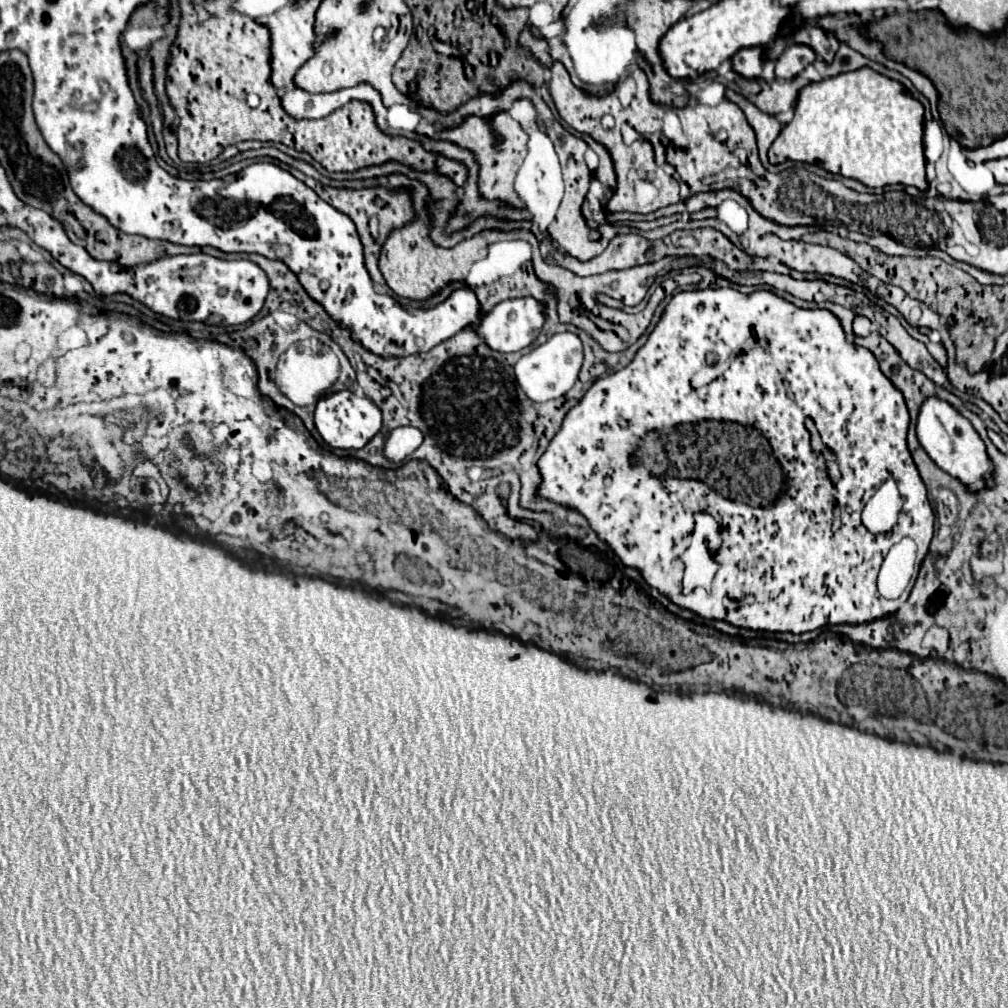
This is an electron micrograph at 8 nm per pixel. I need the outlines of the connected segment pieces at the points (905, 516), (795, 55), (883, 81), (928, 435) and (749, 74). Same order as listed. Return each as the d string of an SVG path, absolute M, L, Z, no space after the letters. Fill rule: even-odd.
M717 288L717 290L693 290L693 292L679 292L675 294L669 304L665 306L663 314L661 314L661 320L659 324L653 328L653 332L649 334L647 342L635 352L633 360L619 372L613 372L609 374L607 378L601 378L597 380L587 392L585 396L565 414L563 422L561 422L561 428L559 432L551 438L547 450L543 452L543 456L537 460L537 468L539 468L539 474L541 474L541 484L537 488L537 494L543 496L545 500L551 500L555 504L561 504L565 508L571 508L571 510L577 510L579 514L583 514L591 528L595 530L595 534L599 536L599 540L605 540L609 544L609 548L619 556L619 560L629 566L629 568L637 568L641 572L641 576L645 578L645 582L653 588L657 588L663 596L667 596L671 602L675 602L677 606L683 606L683 608L689 608L693 610L695 614L703 616L703 618L709 618L709 620L725 620L733 626L739 626L739 628L749 628L749 630L767 630L767 632L793 632L793 634L803 634L803 632L811 632L811 630L817 630L821 626L827 626L827 624L867 624L867 622L873 622L877 618L883 618L883 616L891 616L899 610L899 606L908 598L917 577L915 573L918 573L923 558L927 556L929 552L929 544L933 538L933 510L929 506L929 500L927 497L927 490L923 486L923 480L919 478L919 472L913 464L913 458L911 458L911 452L907 448L907 428L909 428L909 412L907 412L907 406L905 406L905 400L903 400L903 394L883 376L883 372L879 370L879 364L875 362L875 356L867 350L867 348L861 348L853 342L849 342L845 338L845 332L839 324L839 320L829 312L829 310L803 310L803 308L797 308L793 306L791 302L785 302L783 298L775 296L773 292L769 290L757 290L757 292L751 292L751 294L743 294L735 288ZM707 352L715 352L719 358L717 358L717 364L715 364L715 372L711 376L711 382L705 384L705 386L699 386L699 388L693 388L691 380L697 372L701 372L703 368L707 368L707 362L705 362L705 354ZM699 418L707 418L707 420L731 420L731 422L741 422L741 424L753 424L755 428L759 428L765 438L769 440L769 444L773 446L773 454L779 458L779 464L781 468L785 470L785 478L787 478L787 492L785 496L781 498L781 502L777 502L773 508L751 508L749 504L743 504L743 502L733 502L733 500L727 500L723 496L719 496L717 492L713 492L709 486L705 486L703 482L699 480L691 479L678 479L678 478L661 478L660 476L653 476L649 470L644 466L635 466L631 462L631 452L633 448L639 444L639 438L643 438L649 430L659 430L659 428L671 428L675 424L689 424L689 422L699 422ZM807 418L815 424L815 428L819 430L821 434L821 440L837 454L837 460L839 460L839 470L841 470L841 478L837 484L833 484L829 480L829 470L825 466L825 460L821 456L817 456L817 452L813 450L811 446L811 432L807 430ZM887 478L895 478L897 480L898 489L901 496L905 498L903 507L900 513L900 517L891 532L887 534L871 534L863 528L861 524L861 506L873 496L873 492L887 480ZM839 508L839 516L841 516L841 528L837 532L833 532L833 510ZM695 512L707 512L711 514L713 518L717 518L719 522L719 530L721 530L721 538L723 538L723 544L719 548L719 552L715 554L715 562L719 564L719 572L713 580L713 586L711 586L711 592L705 592L701 588L693 590L693 594L687 594L683 596L681 592L681 578L683 578L683 570L685 570L685 564L681 562L679 554L683 554L689 546L689 538L694 529L694 514ZM901 538L913 538L917 544L917 557L915 561L915 573L909 582L906 591L900 596L900 600L887 600L883 598L879 592L877 592L877 572L881 568L881 562L883 558L887 556L889 548L901 540Z
M791 44L783 50L779 60L775 62L775 76L783 80L791 80L799 72L803 72L803 68L809 66L813 60L815 60L815 52L809 46Z
M871 68L853 70L821 82L807 84L799 90L795 102L795 116L781 128L781 134L769 148L769 162L781 164L783 158L795 162L817 164L827 172L855 178L871 188L889 184L907 184L927 190L925 156L923 156L923 106L895 80L873 72Z
M939 398L925 400L917 422L917 436L931 460L947 474L957 478L967 488L967 492L981 492L989 488L993 476L993 462L987 456L985 442L979 438L971 422L965 420L951 404Z
M743 48L731 56L733 70L743 78L759 78L763 68L763 48Z

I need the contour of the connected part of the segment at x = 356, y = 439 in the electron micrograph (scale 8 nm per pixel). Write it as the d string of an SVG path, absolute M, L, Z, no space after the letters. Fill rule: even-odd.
M349 390L335 392L317 402L315 428L321 438L333 448L363 448L381 428L381 410L365 396L355 396Z

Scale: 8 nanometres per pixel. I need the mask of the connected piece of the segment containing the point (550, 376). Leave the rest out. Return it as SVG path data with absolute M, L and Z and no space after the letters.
M561 332L551 336L545 344L537 346L529 354L525 354L515 364L515 378L521 386L521 390L533 400L533 402L547 402L553 398L563 396L577 380L577 374L581 370L583 362L583 346L577 334L573 332Z

